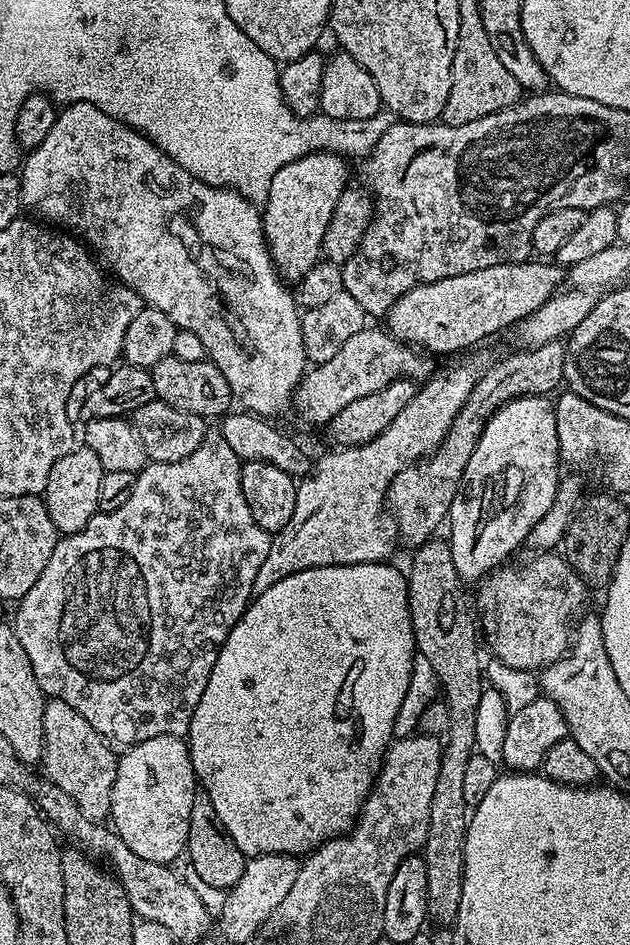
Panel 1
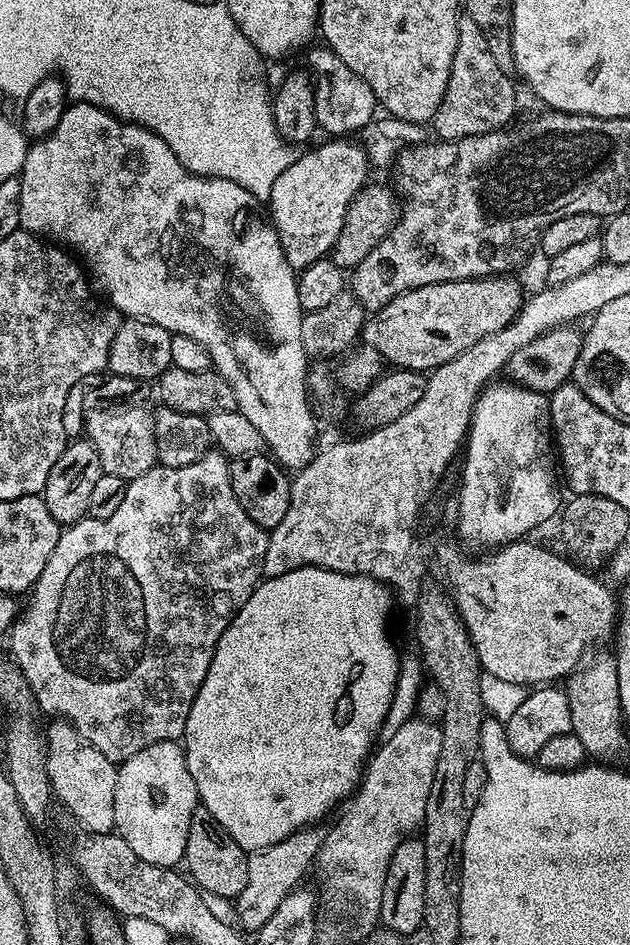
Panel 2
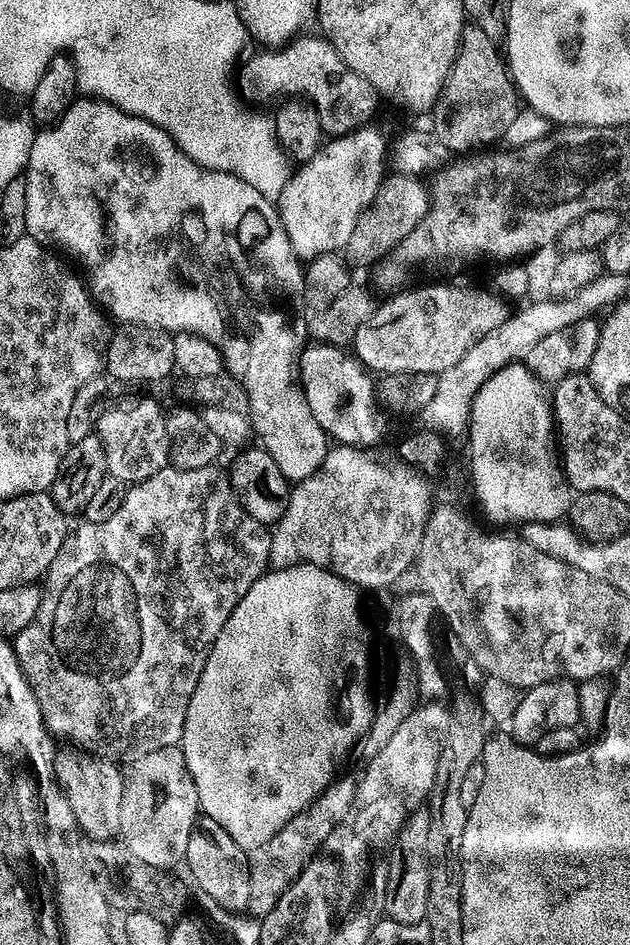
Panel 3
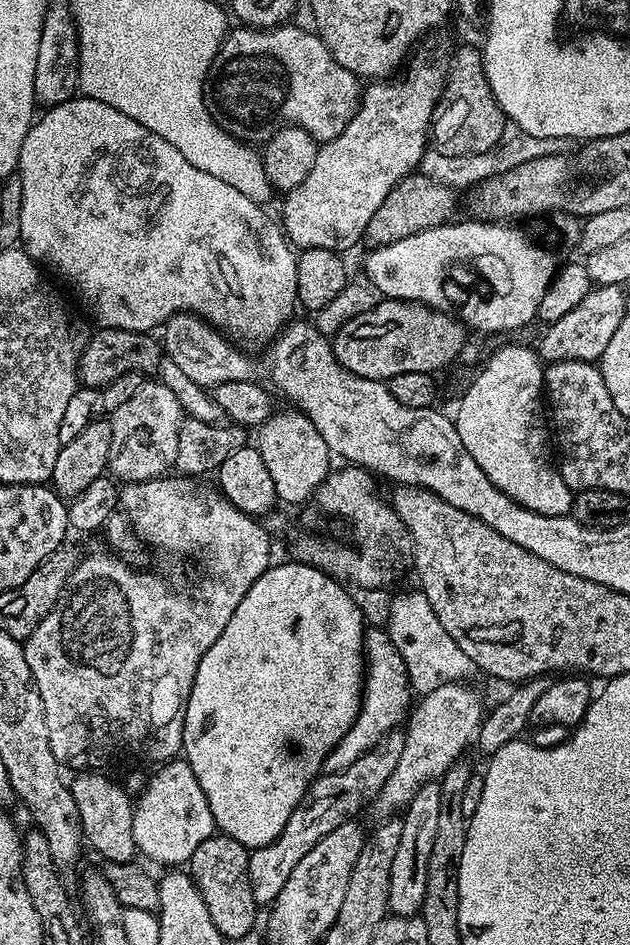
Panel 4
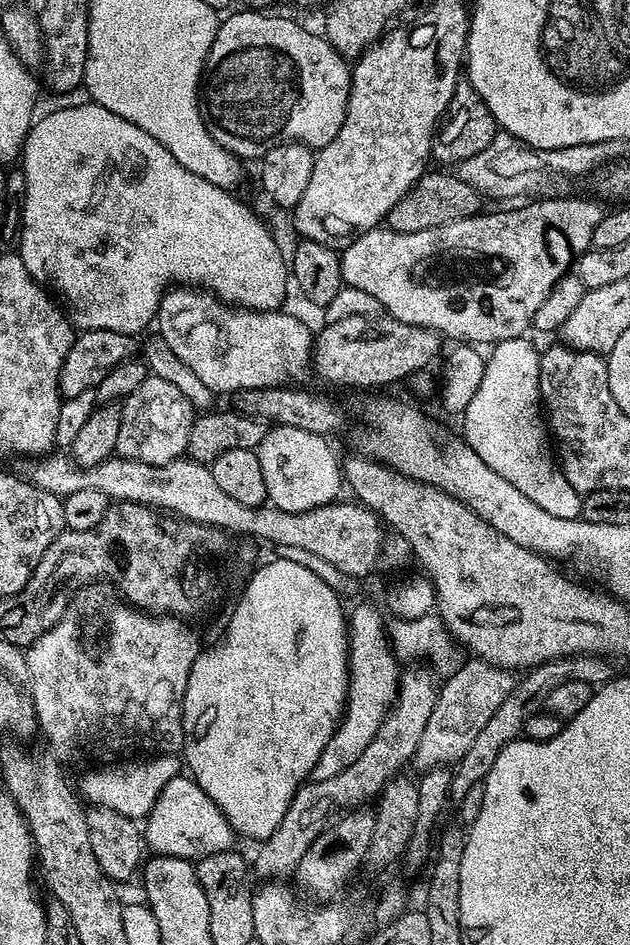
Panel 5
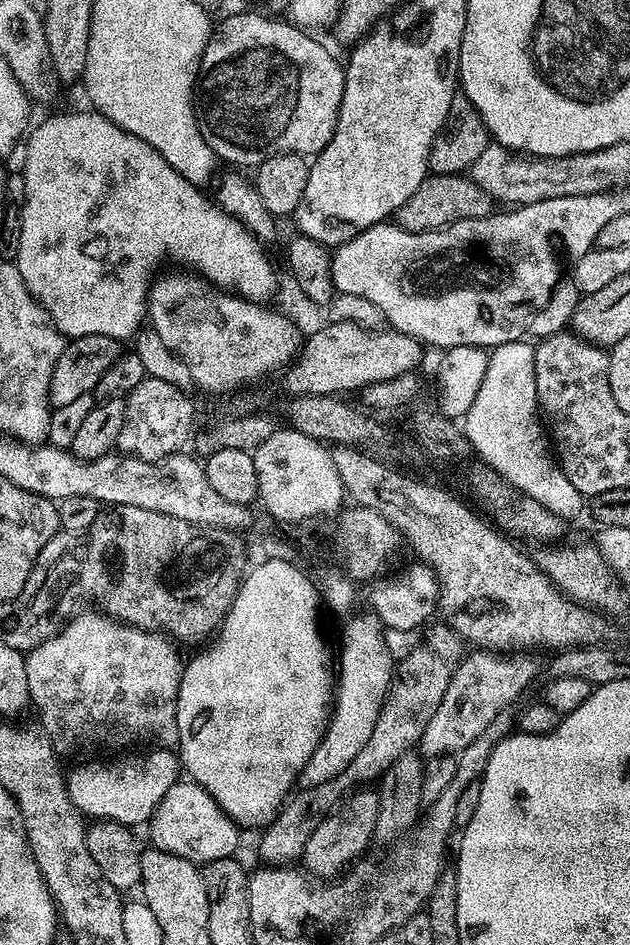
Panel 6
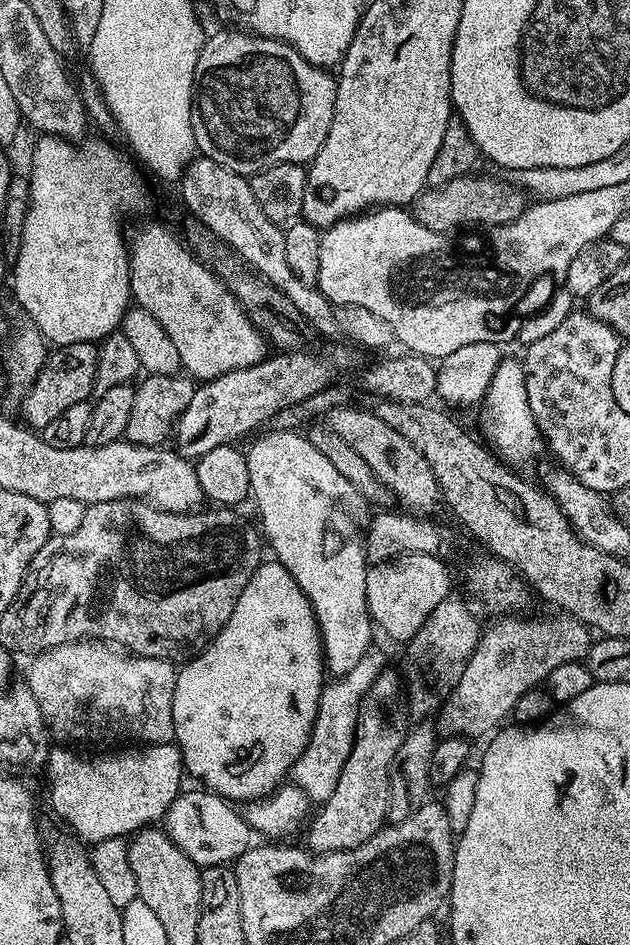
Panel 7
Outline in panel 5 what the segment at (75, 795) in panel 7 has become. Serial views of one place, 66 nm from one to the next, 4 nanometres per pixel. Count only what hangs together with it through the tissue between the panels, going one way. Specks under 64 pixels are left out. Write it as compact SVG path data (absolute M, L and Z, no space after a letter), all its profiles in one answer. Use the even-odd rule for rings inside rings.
M152 754L147 758L128 758L123 762L112 762L107 766L93 768L96 769L81 778L80 788L78 784L79 795L89 805L109 808L122 814L127 820L137 822L143 821L147 817L158 794L162 794L162 786L166 786L166 782L170 782L170 778L179 776L182 772L181 761L172 754Z

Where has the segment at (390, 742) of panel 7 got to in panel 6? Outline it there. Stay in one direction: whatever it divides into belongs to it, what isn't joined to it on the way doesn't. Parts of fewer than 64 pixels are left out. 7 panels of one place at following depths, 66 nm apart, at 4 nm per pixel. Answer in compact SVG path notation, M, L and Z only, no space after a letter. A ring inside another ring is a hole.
M364 786L359 790L349 791L316 827L314 834L310 834L310 842L306 842L302 857L303 867L307 871L330 878L369 851L368 843L373 843L376 834L380 793L373 789L371 792L368 788L371 787Z

